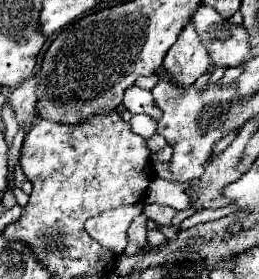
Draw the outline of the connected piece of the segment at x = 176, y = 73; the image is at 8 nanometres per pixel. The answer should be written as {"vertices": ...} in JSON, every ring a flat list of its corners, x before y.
{"vertices":[[187,25,175,45,167,51,163,61,163,73,181,89,195,83,207,69,209,69,209,57,203,49,203,43,199,41,197,33]]}

